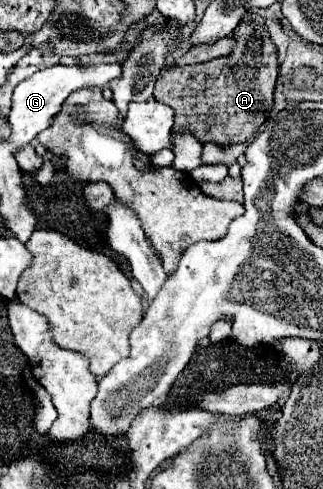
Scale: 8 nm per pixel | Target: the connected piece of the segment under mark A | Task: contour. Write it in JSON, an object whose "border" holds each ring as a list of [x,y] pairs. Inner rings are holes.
{"border":[[[241,21],[239,27],[233,31],[235,47],[227,57],[211,59],[199,65],[185,65],[185,67],[167,67],[159,73],[159,81],[155,83],[155,101],[169,105],[175,111],[175,125],[173,133],[189,131],[201,143],[219,143],[219,145],[235,145],[253,139],[259,127],[269,119],[273,107],[273,91],[279,75],[279,63],[275,55],[275,45],[271,43],[267,29],[263,23],[257,21]]]}

